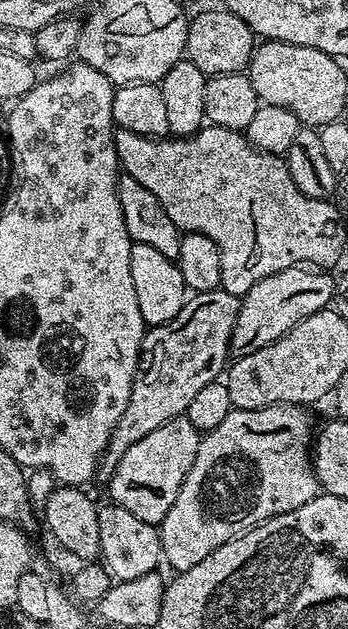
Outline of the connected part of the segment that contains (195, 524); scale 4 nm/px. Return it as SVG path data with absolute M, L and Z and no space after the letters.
M276 403L270 407L250 411L234 409L227 413L227 417L221 424L215 425L215 429L204 432L199 445L199 453L195 453L195 465L191 465L191 473L187 473L187 481L183 481L183 489L179 489L179 497L175 497L175 505L171 505L167 517L163 517L163 521L159 525L161 554L164 562L173 566L174 572L186 571L191 569L191 565L199 565L199 561L203 561L203 557L215 553L215 549L219 549L219 545L227 545L227 541L239 537L244 531L249 531L253 527L259 526L260 523L267 522L268 519L273 519L283 513L291 513L291 509L299 509L299 505L307 505L307 501L311 501L319 494L319 476L315 470L314 460L311 458L311 444L315 439L315 427L313 431L313 419L309 416L309 411L308 406L299 403Z

